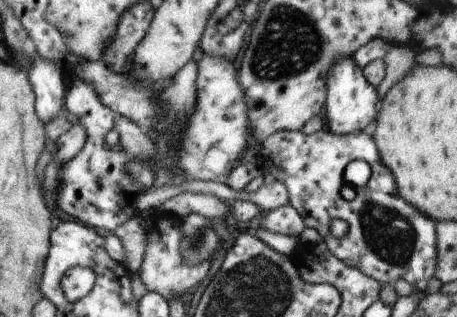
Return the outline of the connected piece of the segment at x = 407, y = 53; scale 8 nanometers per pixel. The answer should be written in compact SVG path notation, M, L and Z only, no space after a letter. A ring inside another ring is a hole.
M390 44L389 50L387 50L387 54L385 54L383 60L386 74L379 83L379 86L376 86L380 102L383 96L385 96L385 92L409 72L411 64L413 63L413 56L411 54L413 52L405 45Z

